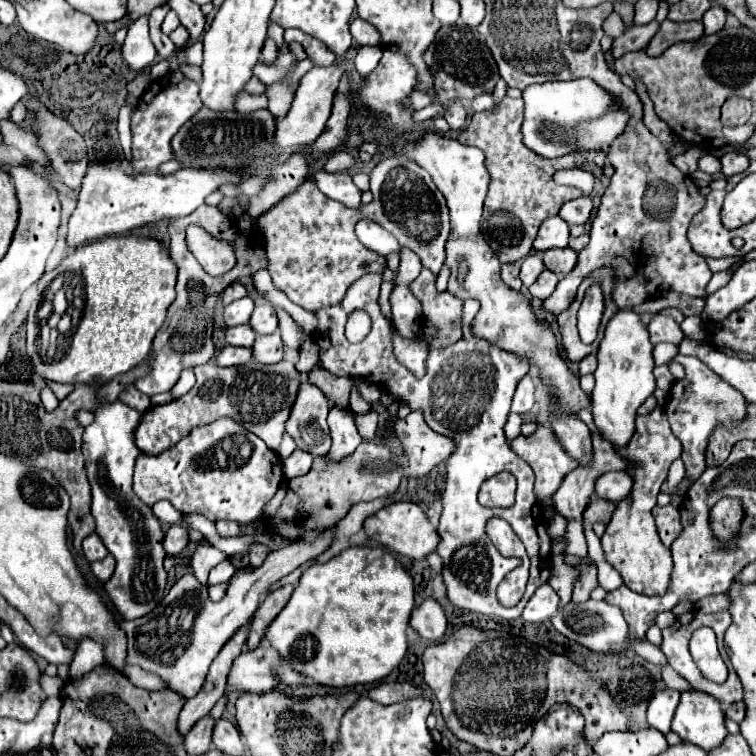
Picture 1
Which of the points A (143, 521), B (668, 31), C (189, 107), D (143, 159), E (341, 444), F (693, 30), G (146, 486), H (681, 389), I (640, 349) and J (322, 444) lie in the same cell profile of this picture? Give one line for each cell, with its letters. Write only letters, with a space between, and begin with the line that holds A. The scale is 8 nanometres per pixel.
A
B F
C D
E
G
H
I
J

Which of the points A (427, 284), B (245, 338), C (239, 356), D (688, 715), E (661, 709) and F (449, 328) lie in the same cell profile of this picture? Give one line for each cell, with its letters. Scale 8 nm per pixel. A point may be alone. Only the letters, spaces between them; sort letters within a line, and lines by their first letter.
A F
B
C
D
E

